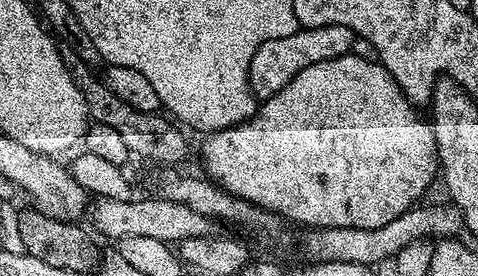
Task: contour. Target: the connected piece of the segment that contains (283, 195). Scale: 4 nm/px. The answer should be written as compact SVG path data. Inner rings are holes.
M355 54L332 58L328 62L316 62L316 66L308 66L308 70L300 70L300 74L296 74L296 78L292 78L292 82L284 86L284 90L272 94L272 98L261 101L257 112L243 124L209 133L203 139L206 141L202 144L202 164L206 167L205 175L231 196L247 200L258 208L265 208L279 218L287 216L298 224L306 224L302 226L307 229L388 226L388 222L400 218L400 214L415 207L423 199L421 196L429 190L430 183L436 180L440 172L434 125L429 119L422 120L418 112L421 111L411 104L410 99L402 93L400 86L392 78L392 74L383 64L378 63L377 59L366 60Z

